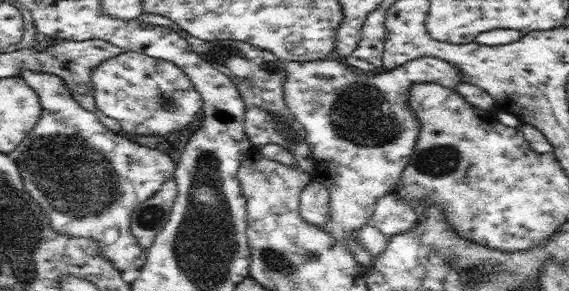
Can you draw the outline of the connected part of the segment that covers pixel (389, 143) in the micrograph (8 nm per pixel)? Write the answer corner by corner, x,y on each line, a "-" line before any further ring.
433,56
411,60
399,68
379,70
379,72
363,72
345,66
337,60
309,60
309,62
287,62
285,64
287,80
283,84
283,98
289,112
295,120
305,128
305,144
309,144
311,160
313,160
313,174
311,180
321,182
329,192
329,220
323,230
343,244
357,264
367,270
373,266
373,254
367,252
355,238
355,230
367,226
367,220
375,212
375,204
383,194
389,194
401,182
403,170
409,164
409,158
417,146
421,124
413,118
413,110
409,108
409,88
413,84
441,84
451,88
461,82
459,70
451,64
437,60

